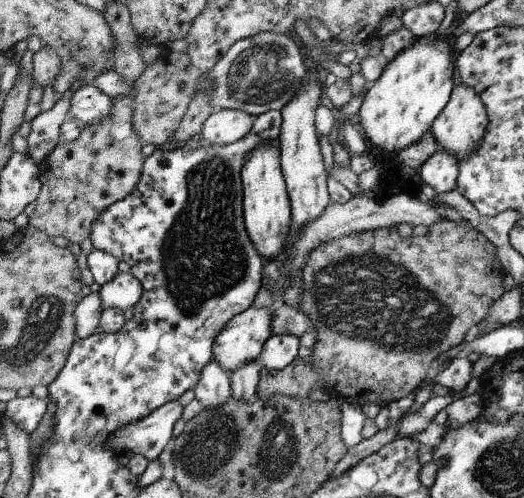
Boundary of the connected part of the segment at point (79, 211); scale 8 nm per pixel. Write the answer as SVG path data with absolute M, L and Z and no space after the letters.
M131 95L111 98L113 105L109 115L98 122L81 125L80 135L73 141L61 140L40 164L39 179L42 187L38 199L34 201L34 209L29 213L28 223L36 230L50 237L65 237L70 243L80 244L90 237L90 229L100 213L111 204L126 198L137 188L141 179L141 141L131 129Z

